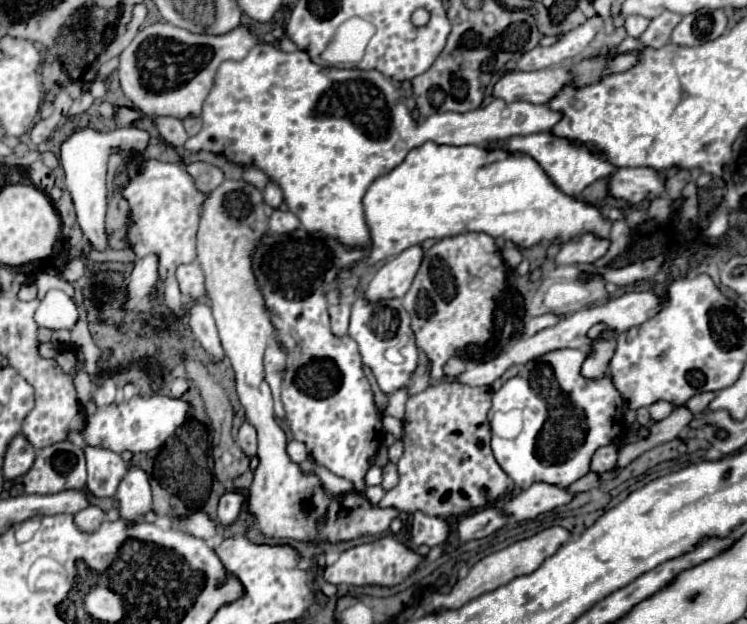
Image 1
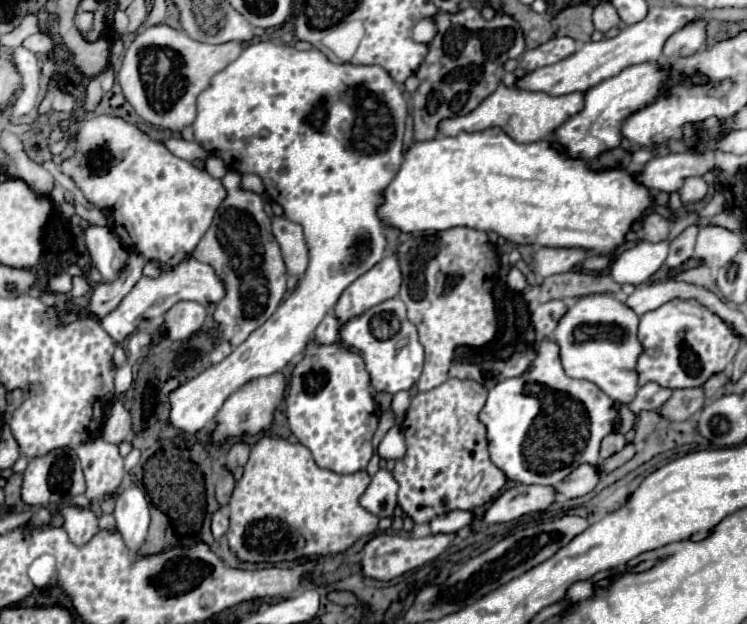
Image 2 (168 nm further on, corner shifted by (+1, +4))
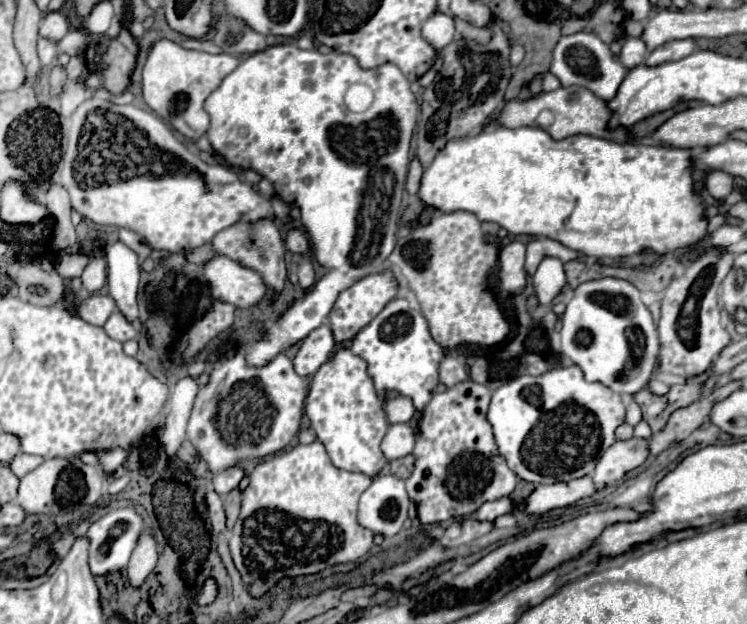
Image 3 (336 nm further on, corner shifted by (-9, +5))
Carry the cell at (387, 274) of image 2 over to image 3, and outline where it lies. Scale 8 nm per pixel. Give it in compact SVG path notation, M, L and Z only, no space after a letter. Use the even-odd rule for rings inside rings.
M385 269L385 271L373 273L373 275L357 281L353 287L339 293L339 297L337 297L337 301L335 301L333 309L331 309L331 315L329 315L335 341L339 343L339 341L345 341L345 339L353 339L359 329L363 329L391 299L395 299L397 285L399 283L397 283L395 273Z

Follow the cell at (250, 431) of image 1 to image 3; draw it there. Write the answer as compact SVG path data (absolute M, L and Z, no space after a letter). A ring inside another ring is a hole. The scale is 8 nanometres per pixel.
M241 465L227 467L223 473L217 473L213 479L213 487L219 495L227 495L231 489L239 485L239 481L245 477L245 469Z

